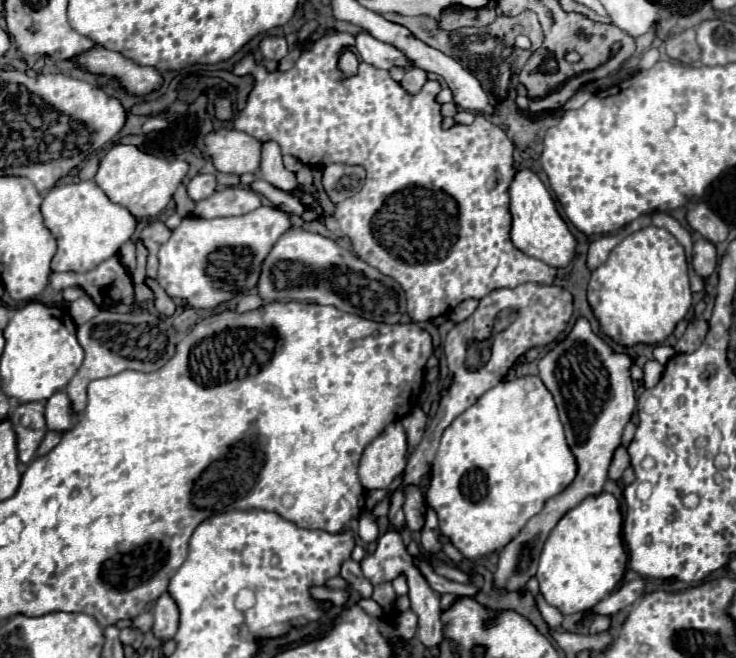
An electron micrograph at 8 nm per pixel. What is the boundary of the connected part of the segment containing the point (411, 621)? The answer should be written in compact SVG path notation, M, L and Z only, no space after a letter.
M404 612L396 618L396 632L402 638L412 638L416 634L416 626L418 626L418 618L414 612Z

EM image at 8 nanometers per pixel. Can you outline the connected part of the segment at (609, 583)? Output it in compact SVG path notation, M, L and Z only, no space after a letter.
M608 492L588 496L570 510L548 536L536 572L540 592L546 602L562 614L590 610L620 584L628 562L626 558L622 542L622 514L616 498Z

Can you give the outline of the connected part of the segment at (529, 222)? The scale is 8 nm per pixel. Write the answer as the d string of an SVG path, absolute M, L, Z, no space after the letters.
M520 170L510 186L510 212L512 212L512 242L524 254L538 258L554 268L566 268L576 254L576 238L560 218L556 204L542 184L542 180L530 172Z

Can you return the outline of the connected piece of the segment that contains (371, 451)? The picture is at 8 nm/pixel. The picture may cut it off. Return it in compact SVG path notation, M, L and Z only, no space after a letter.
M392 422L362 454L358 476L364 490L388 488L406 466L406 450L406 432L400 422Z

